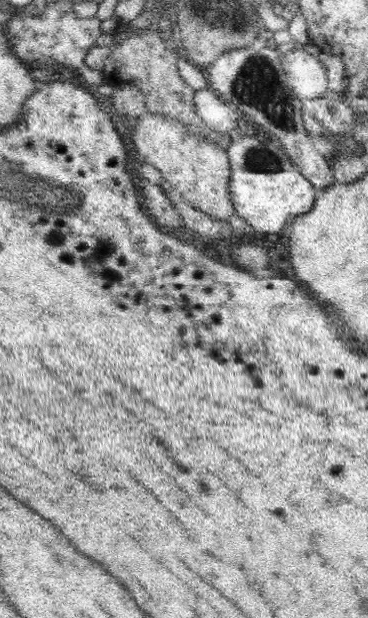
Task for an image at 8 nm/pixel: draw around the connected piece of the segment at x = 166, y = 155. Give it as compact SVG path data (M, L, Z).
M147 111L132 121L132 127L134 150L137 150L143 160L159 170L163 180L195 208L221 221L229 220L232 214L236 215L228 191L231 169L224 144L201 139L199 135L187 130L185 123L163 113Z

